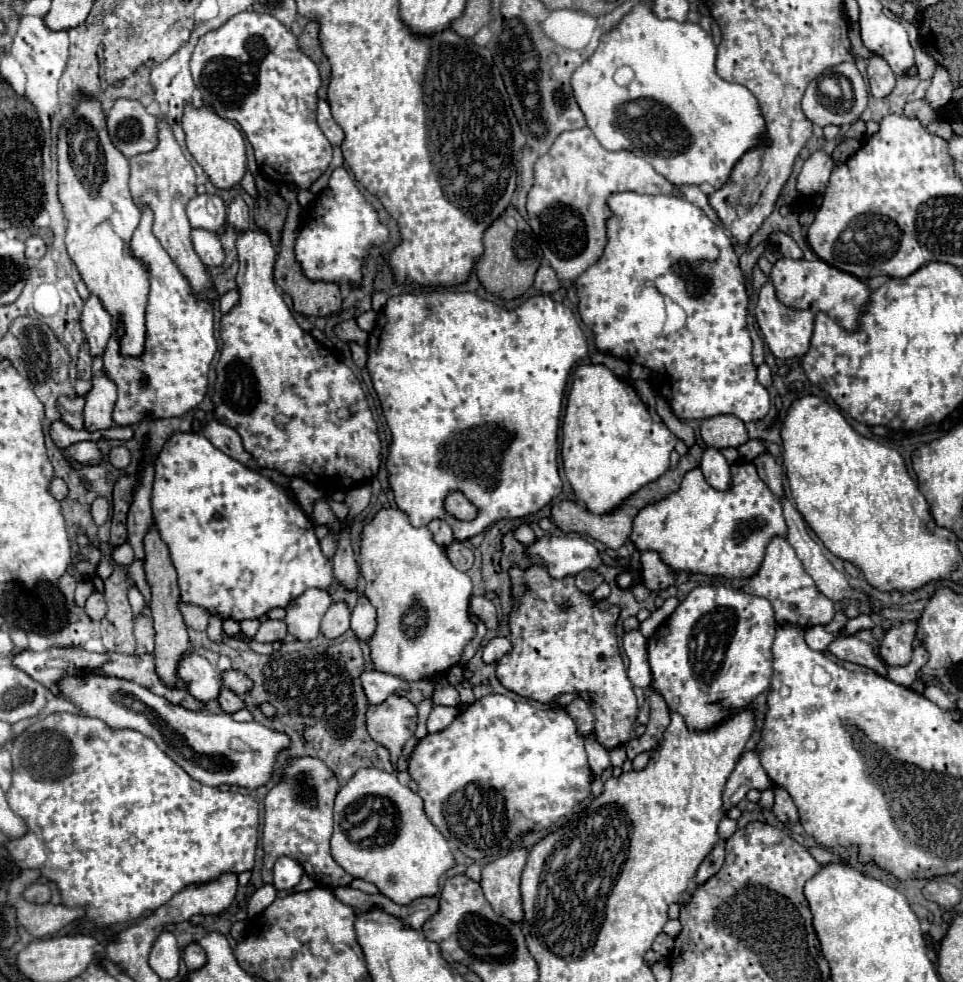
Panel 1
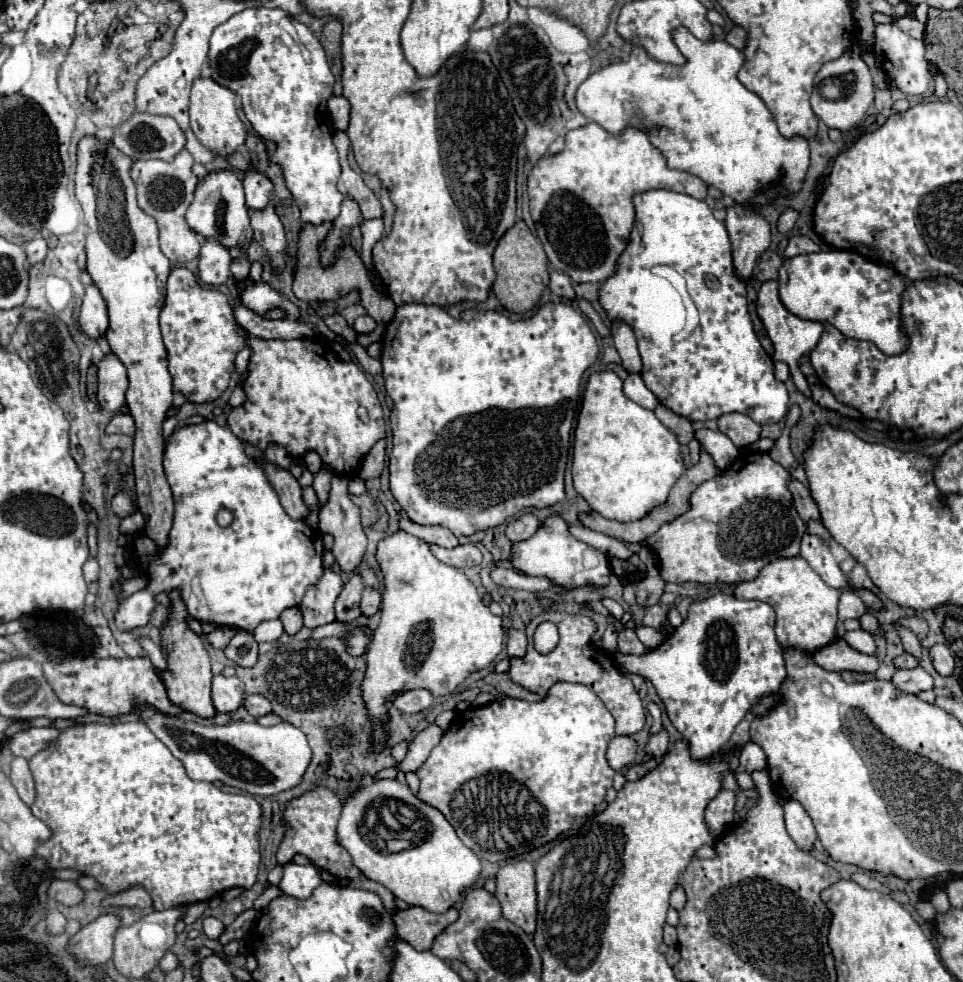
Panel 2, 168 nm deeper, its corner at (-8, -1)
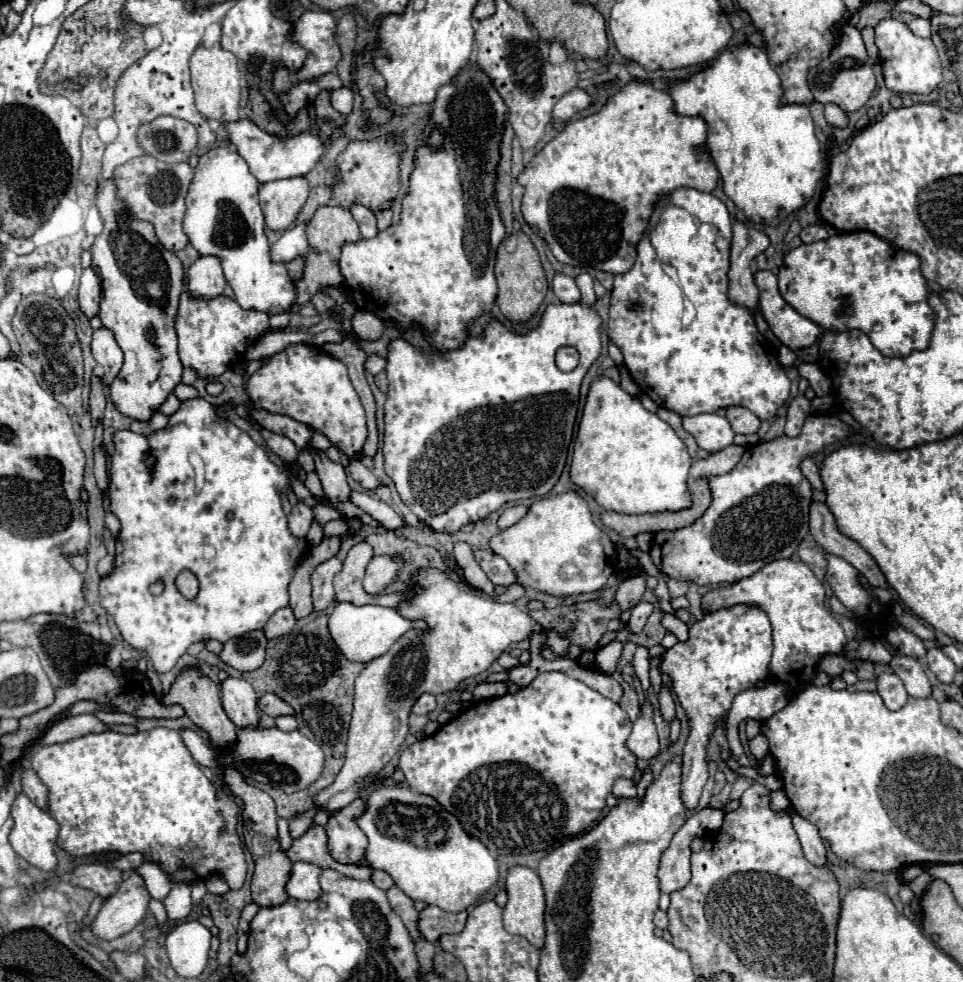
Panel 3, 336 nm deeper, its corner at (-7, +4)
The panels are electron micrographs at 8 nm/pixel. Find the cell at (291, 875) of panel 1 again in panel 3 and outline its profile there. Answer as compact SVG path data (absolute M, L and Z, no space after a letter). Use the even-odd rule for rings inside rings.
M294 863L292 873L290 873L290 881L286 885L286 891L290 897L294 899L318 899L322 895L320 883L320 867L312 865L312 863Z

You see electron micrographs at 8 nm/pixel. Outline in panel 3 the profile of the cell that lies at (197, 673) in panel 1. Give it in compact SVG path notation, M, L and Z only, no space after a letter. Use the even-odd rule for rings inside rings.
M228 677L222 683L222 705L236 727L258 727L258 693L248 681Z

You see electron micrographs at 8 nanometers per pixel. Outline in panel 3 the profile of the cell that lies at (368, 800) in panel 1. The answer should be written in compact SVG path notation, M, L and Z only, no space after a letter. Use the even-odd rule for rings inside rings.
M390 785L376 789L366 803L368 811L358 817L358 825L368 837L366 861L374 869L386 871L410 899L456 913L476 905L498 883L496 857L480 839L468 835L436 799Z

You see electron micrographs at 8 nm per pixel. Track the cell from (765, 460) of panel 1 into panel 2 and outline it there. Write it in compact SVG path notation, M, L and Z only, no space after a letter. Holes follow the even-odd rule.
M791 478L791 480L789 480L789 492L791 492L791 496L793 496L793 506L797 508L799 516L801 516L805 522L811 520L811 518L819 518L817 504L813 502L813 498L811 498L811 494L809 494L809 490L807 490L805 484L801 484L799 480Z

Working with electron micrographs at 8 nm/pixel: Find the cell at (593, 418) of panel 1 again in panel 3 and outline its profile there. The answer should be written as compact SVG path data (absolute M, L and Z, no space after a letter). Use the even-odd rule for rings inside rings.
M600 377L590 385L574 443L570 479L574 481L574 485L592 495L600 507L604 507L606 511L628 513L628 515L688 509L692 507L692 493L688 491L686 483L690 463L692 457L688 455L686 445L674 433L674 429L666 421L662 421L656 413L646 411L636 397L628 395L608 377Z

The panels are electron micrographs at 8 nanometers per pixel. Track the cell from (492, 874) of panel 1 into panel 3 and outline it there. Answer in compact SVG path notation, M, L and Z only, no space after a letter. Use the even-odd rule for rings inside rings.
M512 867L506 879L506 893L508 893L508 905L504 909L504 927L512 935L526 937L536 949L544 947L546 931L544 931L544 889L538 879L538 875L528 867Z

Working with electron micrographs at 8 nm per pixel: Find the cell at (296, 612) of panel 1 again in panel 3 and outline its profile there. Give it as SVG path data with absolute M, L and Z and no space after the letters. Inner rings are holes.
M332 557L324 563L320 563L312 573L312 601L316 611L324 611L334 601L334 585L332 579L340 571L342 561L338 557Z

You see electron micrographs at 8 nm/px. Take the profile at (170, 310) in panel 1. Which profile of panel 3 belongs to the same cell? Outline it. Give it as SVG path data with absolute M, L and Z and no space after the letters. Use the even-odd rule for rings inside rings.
M188 291L180 297L180 309L176 317L176 333L178 333L178 353L184 367L194 367L200 377L218 377L230 365L244 357L248 349L246 339L260 339L268 333L268 313L246 311L234 299L220 295L216 299L204 301L194 299Z

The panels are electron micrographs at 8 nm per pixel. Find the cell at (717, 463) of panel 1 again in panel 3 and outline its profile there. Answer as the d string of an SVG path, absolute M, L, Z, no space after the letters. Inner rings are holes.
M700 413L694 417L684 417L684 429L694 435L696 443L702 449L710 453L722 451L724 447L732 445L734 439L734 431L728 419L718 413Z

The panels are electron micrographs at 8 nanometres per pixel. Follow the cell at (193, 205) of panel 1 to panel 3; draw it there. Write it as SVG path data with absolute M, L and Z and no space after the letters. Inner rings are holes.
M228 143L210 149L200 157L194 169L194 181L186 195L186 217L184 217L184 233L188 235L192 247L200 255L216 255L222 263L224 277L228 285L234 289L234 297L244 309L264 311L264 313L282 313L288 311L296 301L296 287L288 275L286 263L274 263L270 259L270 243L264 233L264 213L258 201L258 183L250 173L246 161L238 155L238 151Z

